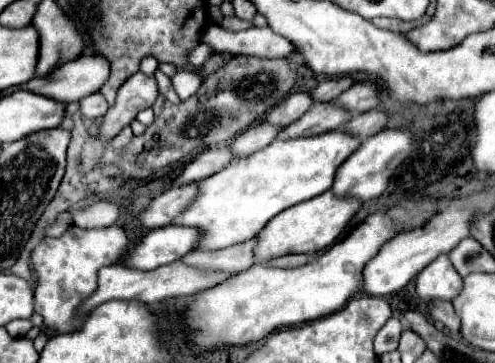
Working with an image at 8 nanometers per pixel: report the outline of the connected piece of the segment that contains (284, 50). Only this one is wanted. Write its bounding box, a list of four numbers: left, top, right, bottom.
[199,23,295,57]

